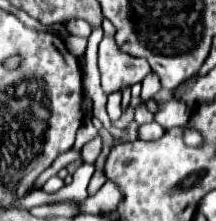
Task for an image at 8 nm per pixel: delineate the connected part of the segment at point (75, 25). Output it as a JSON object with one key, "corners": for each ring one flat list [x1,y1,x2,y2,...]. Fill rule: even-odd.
{"corners":[[72,18,72,20,64,22,64,26,66,26,66,32,68,32,68,34,84,36,84,38,90,36,90,24,88,24,86,20,82,20,82,18]]}

